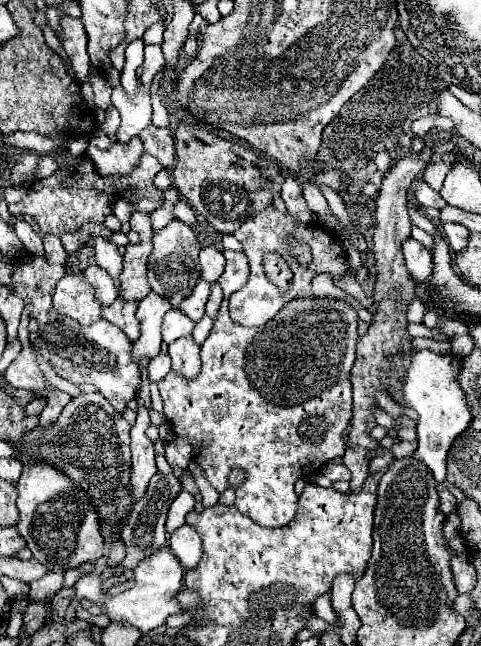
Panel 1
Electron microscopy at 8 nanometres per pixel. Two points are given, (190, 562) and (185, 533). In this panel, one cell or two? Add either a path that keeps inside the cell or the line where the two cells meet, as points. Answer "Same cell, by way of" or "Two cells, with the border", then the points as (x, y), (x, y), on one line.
Same cell, by way of (187, 548)

